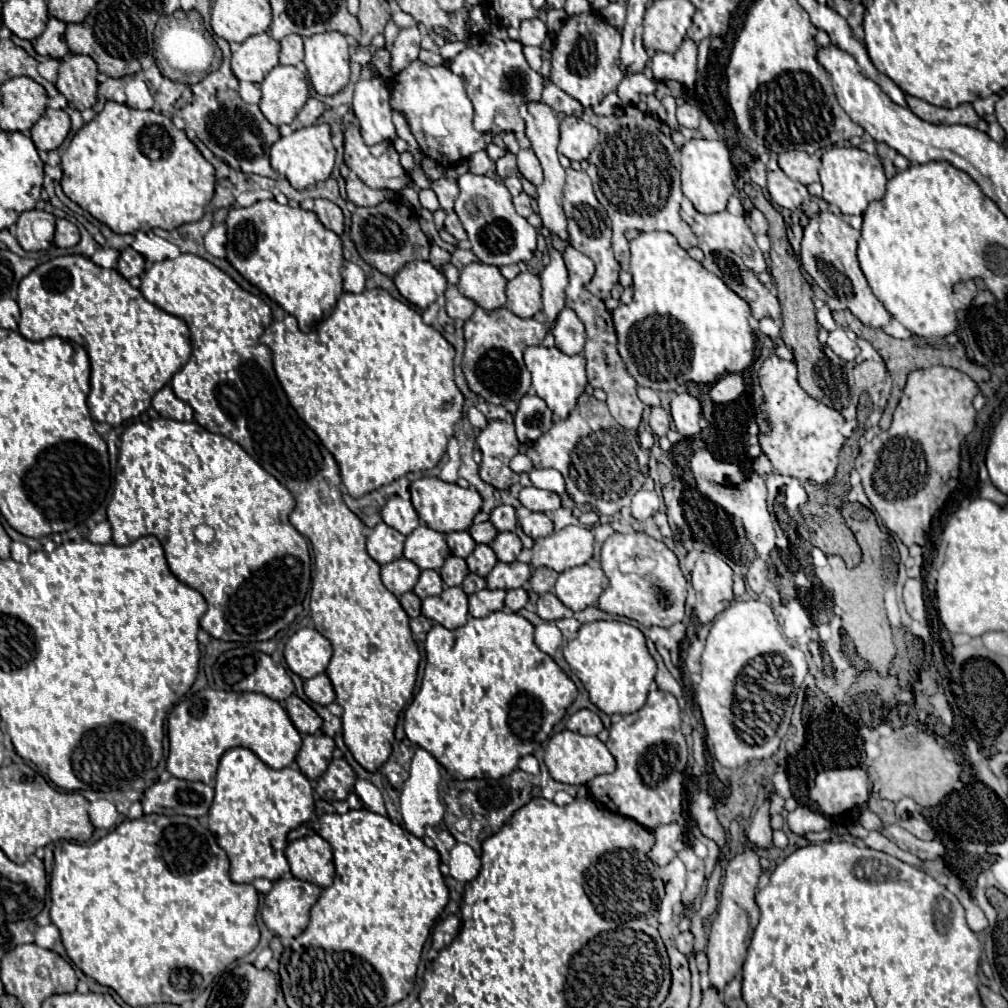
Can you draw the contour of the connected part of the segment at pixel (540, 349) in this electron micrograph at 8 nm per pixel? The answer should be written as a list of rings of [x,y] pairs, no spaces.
[[[529,346],[525,350],[525,364],[527,370],[531,372],[533,378],[533,386],[537,396],[541,396],[547,406],[553,410],[553,416],[559,418],[567,418],[569,412],[575,408],[577,398],[585,392],[587,386],[587,376],[585,376],[585,356],[577,354],[577,356],[567,356],[563,354],[559,348],[545,348],[545,346]]]

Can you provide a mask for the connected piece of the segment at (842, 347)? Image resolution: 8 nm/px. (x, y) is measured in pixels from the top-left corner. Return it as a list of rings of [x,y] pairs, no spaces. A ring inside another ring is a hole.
[[[837,328],[829,334],[829,340],[827,340],[827,346],[845,362],[851,362],[857,358],[859,354],[859,346],[847,336],[847,332],[843,328]]]

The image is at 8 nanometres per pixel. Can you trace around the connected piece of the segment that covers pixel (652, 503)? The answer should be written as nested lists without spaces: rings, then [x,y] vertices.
[[[639,490],[633,496],[633,504],[631,504],[633,518],[647,520],[649,516],[653,516],[659,510],[661,510],[661,498],[655,490]]]

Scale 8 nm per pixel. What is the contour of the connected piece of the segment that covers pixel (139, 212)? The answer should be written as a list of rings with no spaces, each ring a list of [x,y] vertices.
[[[105,102],[103,110],[85,124],[69,142],[61,156],[63,192],[101,224],[117,234],[135,234],[137,230],[173,230],[187,222],[203,218],[205,206],[213,198],[215,168],[201,156],[187,134],[171,122],[171,118],[153,110],[135,110],[127,104]]]

